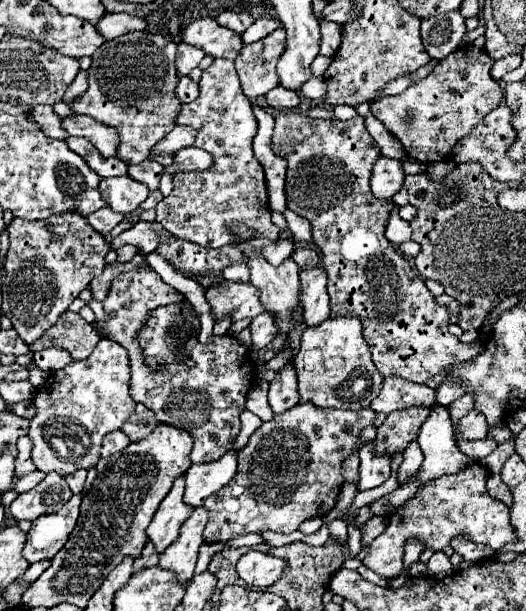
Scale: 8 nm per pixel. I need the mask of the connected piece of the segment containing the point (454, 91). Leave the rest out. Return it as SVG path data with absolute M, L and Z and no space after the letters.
M473 45L459 47L455 53L439 61L425 79L411 83L401 95L375 101L371 113L395 139L399 139L411 159L425 165L443 161L451 155L453 145L469 135L471 129L501 103L503 89L489 75L491 65L493 63L483 49Z

